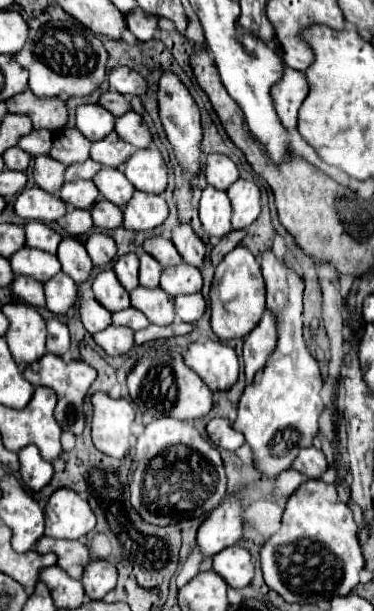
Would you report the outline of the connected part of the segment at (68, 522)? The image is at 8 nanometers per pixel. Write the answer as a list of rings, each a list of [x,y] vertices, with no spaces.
[[[56,490],[46,508],[46,534],[52,538],[78,540],[96,526],[96,516],[86,500],[82,500],[74,490]]]

